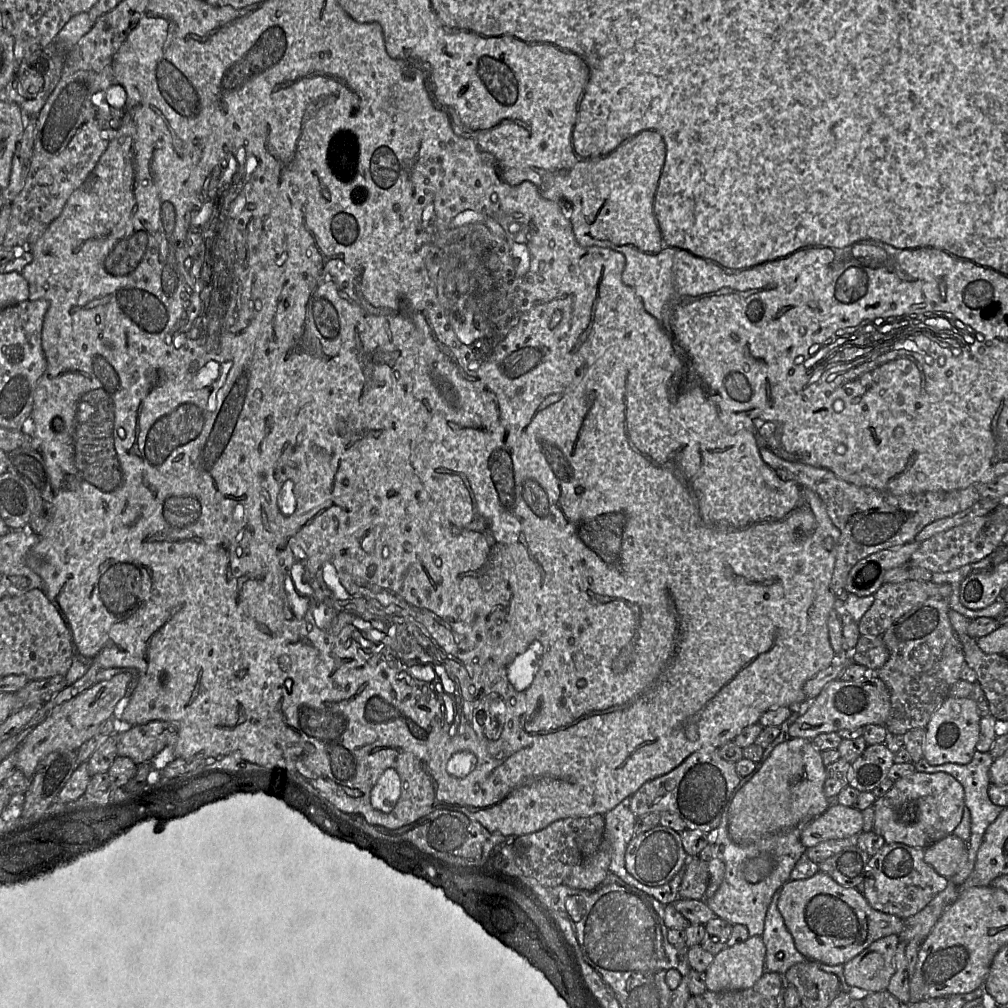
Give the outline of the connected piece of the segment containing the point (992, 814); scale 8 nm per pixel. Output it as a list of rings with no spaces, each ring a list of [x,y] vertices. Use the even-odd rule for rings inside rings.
[[[976,750],[974,752],[972,760],[965,765],[946,763],[938,766],[932,766],[924,758],[914,763],[914,767],[917,772],[947,773],[954,777],[964,789],[965,807],[969,809],[971,815],[971,835],[969,841],[967,842],[967,863],[957,874],[949,879],[950,882],[956,884],[958,887],[969,877],[969,875],[973,871],[977,852],[983,841],[986,829],[997,819],[1000,813],[1004,810],[1003,807],[993,804],[988,796],[988,788],[990,785],[989,769],[994,762],[994,759],[996,758],[993,758],[989,752],[983,753]]]

